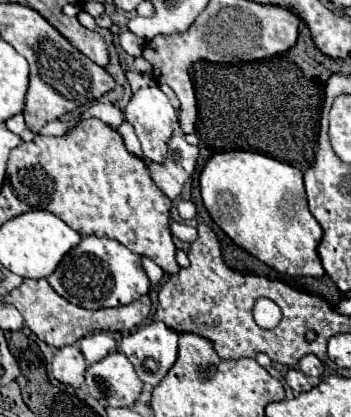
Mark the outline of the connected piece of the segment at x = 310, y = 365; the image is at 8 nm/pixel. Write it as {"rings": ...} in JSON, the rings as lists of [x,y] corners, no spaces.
{"rings":[[[313,355],[301,357],[299,369],[301,369],[305,375],[309,375],[309,377],[321,377],[321,375],[323,375],[323,363],[321,363],[317,357],[313,357]]]}

